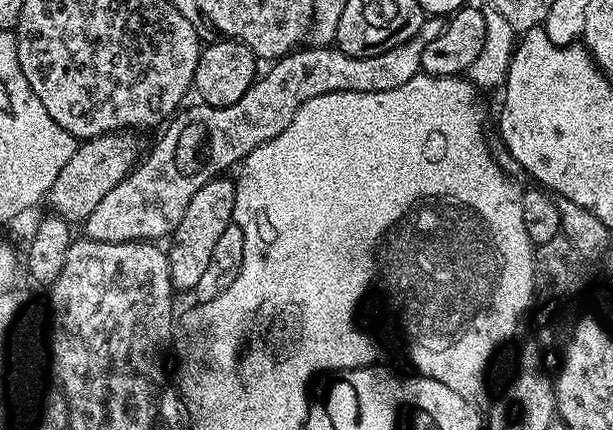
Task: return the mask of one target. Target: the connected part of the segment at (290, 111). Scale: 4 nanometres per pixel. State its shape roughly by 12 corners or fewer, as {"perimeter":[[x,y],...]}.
{"perimeter":[[442,34],[373,56],[304,46],[234,106],[189,103],[82,221],[108,243],[171,237],[194,194],[318,94],[395,90]]}

